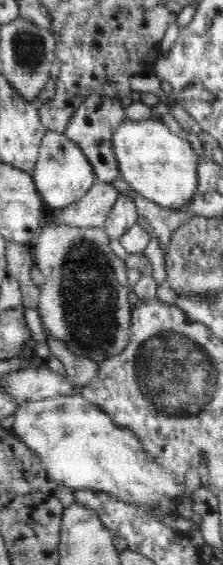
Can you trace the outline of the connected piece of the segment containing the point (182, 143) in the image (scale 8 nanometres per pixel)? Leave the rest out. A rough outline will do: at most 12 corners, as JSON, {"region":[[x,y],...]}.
{"region":[[161,119],[122,121],[121,178],[149,201],[183,209],[198,155]]}

